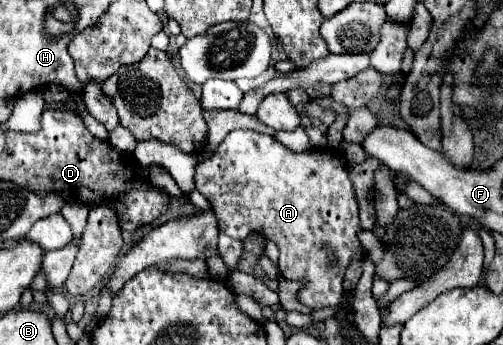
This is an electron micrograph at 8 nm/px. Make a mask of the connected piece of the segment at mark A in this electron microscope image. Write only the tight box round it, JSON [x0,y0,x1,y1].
[196,129,362,309]

